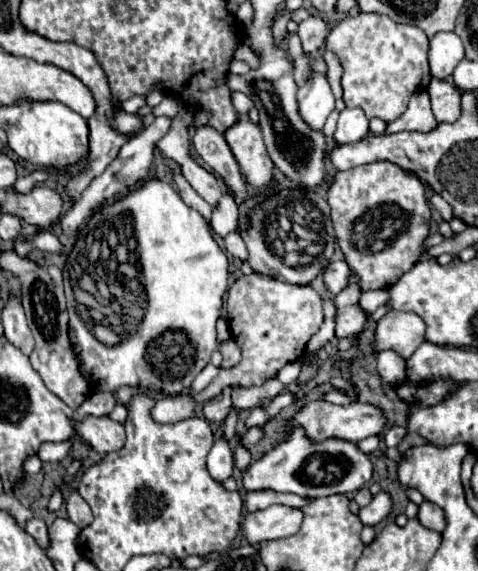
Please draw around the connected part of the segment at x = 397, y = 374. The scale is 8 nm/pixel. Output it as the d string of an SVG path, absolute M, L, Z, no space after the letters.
M385 350L378 355L378 373L384 383L400 385L406 381L406 361L392 350Z

